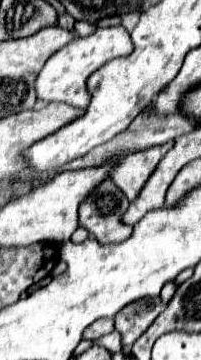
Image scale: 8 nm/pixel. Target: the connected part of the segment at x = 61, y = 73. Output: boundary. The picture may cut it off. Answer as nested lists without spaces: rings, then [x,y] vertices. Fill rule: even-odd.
[[[121,25],[107,27],[107,29],[97,29],[89,37],[73,39],[63,49],[59,49],[55,55],[51,55],[47,59],[47,63],[43,65],[43,69],[39,71],[37,81],[35,81],[37,99],[45,101],[45,103],[65,103],[65,105],[71,105],[71,107],[85,109],[89,105],[89,93],[85,89],[85,79],[93,71],[97,71],[99,67],[109,63],[111,59],[125,57],[131,51],[133,51],[131,37],[125,31],[125,27],[121,27]]]

